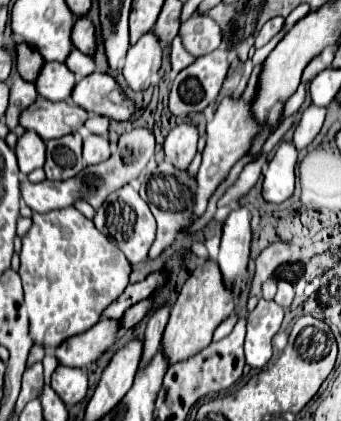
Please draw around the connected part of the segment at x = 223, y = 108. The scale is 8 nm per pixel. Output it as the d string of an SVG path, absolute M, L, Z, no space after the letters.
M227 98L225 102L219 104L213 120L207 124L207 144L203 150L203 162L197 174L197 192L195 192L195 206L193 206L193 214L191 214L191 224L203 216L203 212L207 210L207 202L211 198L211 194L215 192L215 188L219 186L219 178L223 178L223 174L229 174L231 166L249 154L253 140L257 138L257 134L261 132L259 128L263 128L247 110L247 106L243 106L243 100L231 100Z

